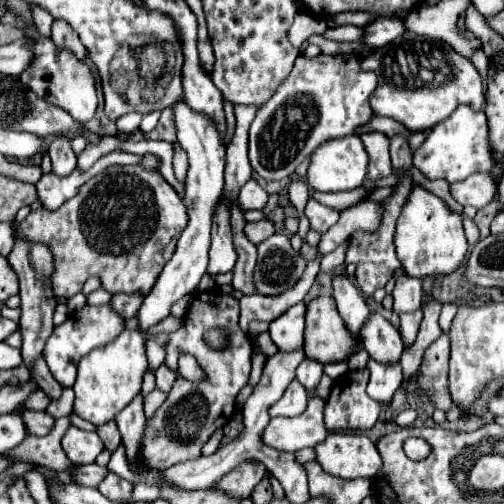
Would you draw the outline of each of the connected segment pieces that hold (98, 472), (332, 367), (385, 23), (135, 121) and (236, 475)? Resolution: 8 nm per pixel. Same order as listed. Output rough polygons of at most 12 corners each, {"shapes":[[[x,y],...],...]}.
{"shapes":[[[98,464],[78,466],[74,478],[84,486],[98,486],[108,468]],[[348,360],[326,364],[324,372],[338,378],[348,370]],[[378,18],[362,42],[380,48],[402,34],[400,18]],[[138,112],[118,118],[120,132],[134,132],[140,128],[142,116]],[[242,462],[216,488],[248,498],[262,480],[262,464]]]}

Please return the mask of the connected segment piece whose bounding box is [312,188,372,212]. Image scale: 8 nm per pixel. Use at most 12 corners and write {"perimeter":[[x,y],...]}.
{"perimeter":[[372,188],[314,192],[312,198],[342,212],[364,200]]}

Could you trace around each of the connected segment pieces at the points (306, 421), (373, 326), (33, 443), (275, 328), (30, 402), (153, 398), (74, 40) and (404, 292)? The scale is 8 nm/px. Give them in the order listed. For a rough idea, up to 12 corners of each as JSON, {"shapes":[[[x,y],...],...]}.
{"shapes":[[[320,396],[300,416],[272,418],[262,442],[278,452],[320,444],[328,436]],[[380,314],[362,328],[362,346],[380,364],[398,364],[398,330]],[[70,416],[42,438],[26,436],[8,450],[18,462],[72,474],[60,440],[70,428]],[[296,304],[270,324],[280,352],[302,348],[306,304]],[[36,390],[24,404],[32,410],[46,410],[50,404],[42,390]],[[158,388],[146,396],[144,414],[152,418],[164,404],[166,394]],[[62,20],[52,24],[52,40],[58,48],[76,52],[86,60],[86,48],[78,34]],[[398,278],[394,312],[416,312],[422,308],[422,282]]]}

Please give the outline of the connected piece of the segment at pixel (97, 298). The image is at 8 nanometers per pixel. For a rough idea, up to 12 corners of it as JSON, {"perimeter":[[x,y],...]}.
{"perimeter":[[99,288],[87,296],[87,305],[107,304],[112,295]]}

